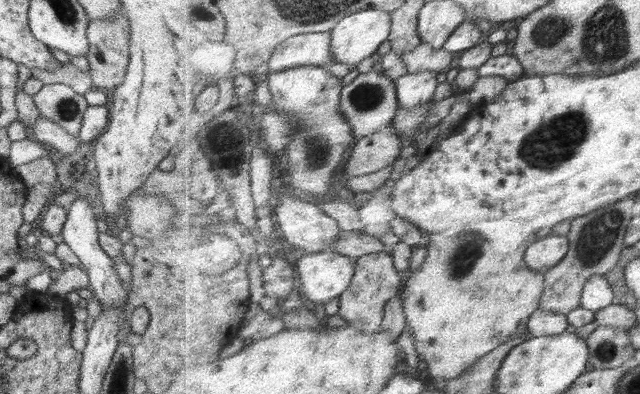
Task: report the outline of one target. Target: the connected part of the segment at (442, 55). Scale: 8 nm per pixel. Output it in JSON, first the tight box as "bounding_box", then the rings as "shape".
{"bounding_box":[400,43,455,73],"shape":[[[421,43],[415,50],[400,54],[403,62],[407,64],[407,70],[411,73],[437,70],[444,72],[455,62],[455,53],[446,48],[438,49],[432,44]]]}

